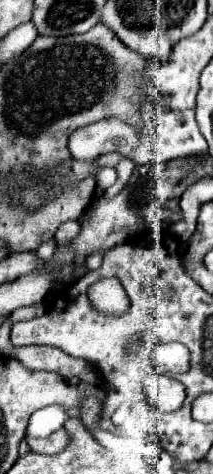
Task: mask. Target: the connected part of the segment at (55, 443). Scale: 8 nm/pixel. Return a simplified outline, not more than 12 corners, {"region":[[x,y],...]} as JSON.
{"region":[[59,428],[51,436],[29,438],[39,454],[59,454],[67,448],[69,434]]}

